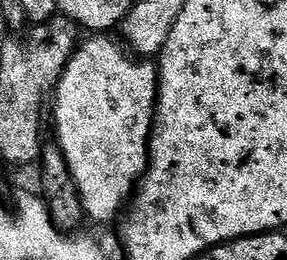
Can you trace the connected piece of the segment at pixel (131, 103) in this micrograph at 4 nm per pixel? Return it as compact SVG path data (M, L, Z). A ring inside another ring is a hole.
M112 36L89 38L92 38L89 42L81 41L77 45L72 59L60 73L60 81L54 87L54 97L50 102L50 122L56 125L54 142L66 160L85 219L89 223L112 222L121 217L120 209L129 205L148 168L148 141L152 139L152 121L156 118L158 66L155 61L133 56Z

